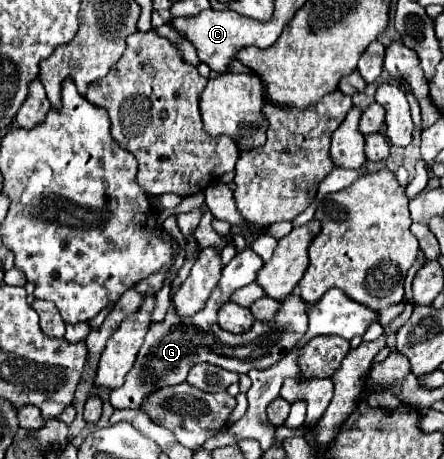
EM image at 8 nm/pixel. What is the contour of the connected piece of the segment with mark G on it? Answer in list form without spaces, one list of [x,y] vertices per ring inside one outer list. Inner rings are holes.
[[[245,249],[243,253],[235,255],[233,261],[223,269],[223,277],[221,277],[219,285],[213,289],[209,301],[205,303],[205,307],[199,313],[195,313],[191,317],[179,317],[179,315],[175,315],[173,305],[171,305],[165,321],[161,321],[161,325],[149,327],[149,333],[145,337],[141,353],[135,359],[131,373],[127,373],[125,383],[119,389],[111,391],[111,405],[115,409],[141,407],[143,401],[151,393],[155,393],[167,385],[183,383],[187,379],[189,369],[197,363],[219,365],[233,373],[249,373],[251,369],[267,369],[269,365],[275,365],[283,355],[287,355],[293,349],[293,345],[307,331],[307,305],[295,293],[293,293],[291,301],[285,301],[285,311],[279,311],[279,317],[275,317],[273,329],[269,325],[259,325],[259,337],[251,337],[251,345],[241,345],[241,339],[237,339],[237,345],[233,345],[235,343],[233,335],[227,335],[217,325],[219,307],[225,301],[229,301],[233,291],[237,291],[243,285],[253,283],[261,265],[263,265],[263,259],[255,251]]]

